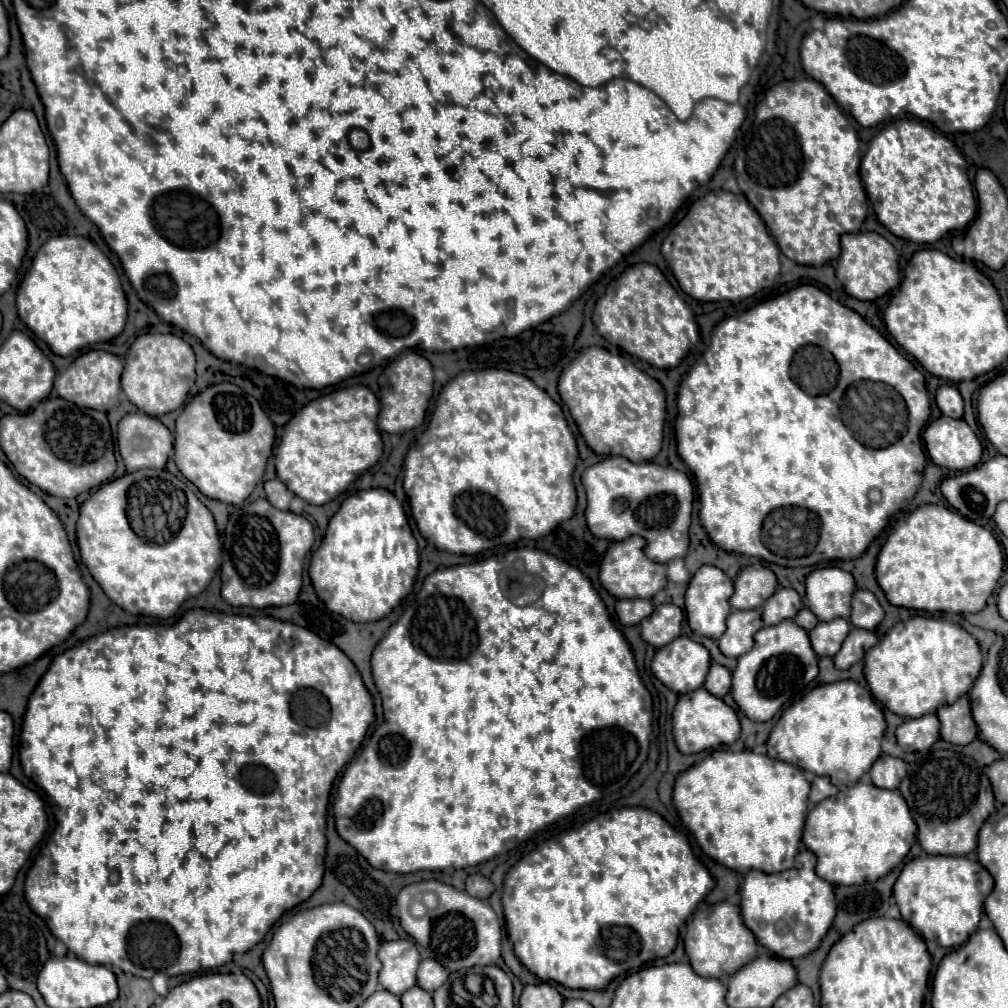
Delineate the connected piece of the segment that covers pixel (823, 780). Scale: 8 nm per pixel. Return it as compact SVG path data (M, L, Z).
M814 777L812 781L812 791L810 791L810 803L816 805L820 801L824 801L826 797L832 797L838 793L838 787L830 783L828 777Z

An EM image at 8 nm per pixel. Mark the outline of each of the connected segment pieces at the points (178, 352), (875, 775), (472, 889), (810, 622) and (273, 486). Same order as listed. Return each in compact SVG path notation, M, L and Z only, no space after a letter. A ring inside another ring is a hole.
M162 333L140 335L126 355L122 391L140 411L152 417L160 417L168 411L178 409L186 401L186 395L196 379L194 363L196 363L194 351L182 337Z
M880 755L870 769L870 779L880 789L898 789L906 775L906 763L892 755Z
M468 875L466 891L468 891L468 895L476 895L478 899L488 899L494 891L494 885L490 883L490 879L486 879L482 875Z
M808 607L800 609L800 611L798 611L798 615L794 617L794 621L796 621L800 627L804 627L806 631L810 631L812 627L816 627L816 623L818 623L816 615L812 615L812 611L808 611Z
M270 479L264 483L264 489L266 489L266 499L280 511L286 511L288 509L288 503L290 499L294 497L288 487L284 487L284 483L280 483L280 479Z

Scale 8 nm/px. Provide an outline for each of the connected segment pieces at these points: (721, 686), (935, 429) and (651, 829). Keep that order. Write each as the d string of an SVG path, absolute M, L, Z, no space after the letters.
M712 663L710 671L708 671L708 677L704 681L704 687L716 697L724 697L730 691L730 685L732 685L730 669L726 669L724 665Z
M940 417L924 431L924 443L936 465L964 471L982 457L982 445L964 419Z
M622 807L622 809L612 809L608 813L594 817L592 821L584 823L580 829L570 829L555 838L548 839L540 847L530 851L526 857L522 857L506 873L502 905L504 905L504 917L506 917L506 931L514 945L514 953L538 979L556 981L570 989L604 989L620 973L636 971L644 963L670 955L678 943L680 927L687 923L687 919L692 916L712 887L714 887L714 879L708 873L708 869L694 856L688 839L676 833L664 821L662 815L644 807Z

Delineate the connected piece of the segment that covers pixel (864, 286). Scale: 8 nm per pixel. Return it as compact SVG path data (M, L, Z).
M848 233L842 235L842 255L836 267L836 279L842 283L844 291L860 301L872 301L876 297L886 295L888 291L896 289L900 283L900 267L898 267L898 253L892 243L886 241L878 233Z

